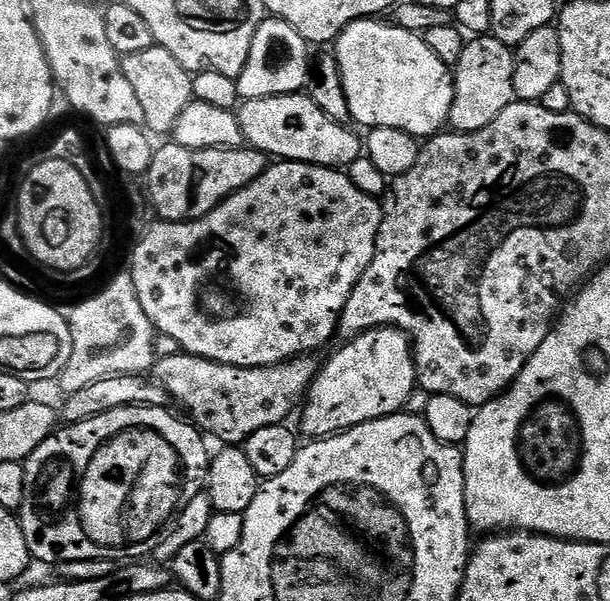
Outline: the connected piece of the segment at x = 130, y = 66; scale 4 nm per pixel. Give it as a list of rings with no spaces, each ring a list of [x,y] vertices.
[[[154,46],[150,50],[142,50],[142,54],[130,54],[120,61],[122,74],[126,74],[130,86],[134,86],[134,94],[138,94],[138,103],[144,115],[143,127],[149,133],[171,133],[172,127],[178,122],[178,114],[186,110],[186,106],[194,99],[192,95],[193,73],[188,72],[170,54],[170,50]]]

